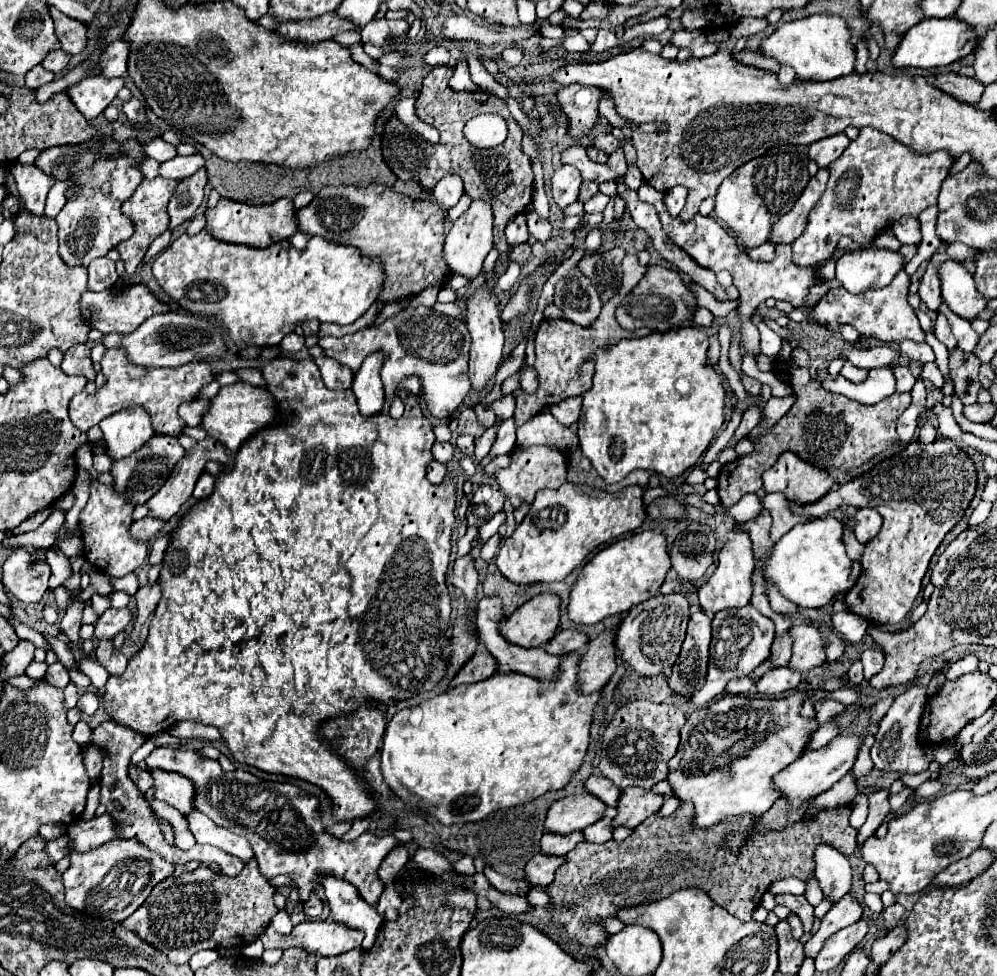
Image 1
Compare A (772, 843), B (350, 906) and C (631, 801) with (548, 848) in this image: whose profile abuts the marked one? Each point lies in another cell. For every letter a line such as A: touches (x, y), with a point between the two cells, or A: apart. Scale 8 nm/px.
A: touches (573, 848)
B: apart
C: apart

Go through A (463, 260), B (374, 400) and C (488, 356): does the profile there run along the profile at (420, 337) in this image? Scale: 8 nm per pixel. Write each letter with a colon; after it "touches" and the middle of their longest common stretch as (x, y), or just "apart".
A: apart
B: touches (380, 371)
C: touches (467, 371)

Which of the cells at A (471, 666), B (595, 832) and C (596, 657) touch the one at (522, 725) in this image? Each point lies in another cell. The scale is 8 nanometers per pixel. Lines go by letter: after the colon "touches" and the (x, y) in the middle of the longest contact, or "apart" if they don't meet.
A: touches (472, 682)
B: apart
C: touches (576, 681)

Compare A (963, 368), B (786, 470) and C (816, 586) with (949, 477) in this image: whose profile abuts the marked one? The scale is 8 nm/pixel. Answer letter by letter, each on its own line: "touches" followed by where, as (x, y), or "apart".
A: apart
B: touches (812, 501)
C: touches (822, 516)

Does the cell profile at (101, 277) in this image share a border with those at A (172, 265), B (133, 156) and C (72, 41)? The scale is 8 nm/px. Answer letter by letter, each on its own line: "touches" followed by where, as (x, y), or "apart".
A: apart
B: touches (95, 258)
C: apart

